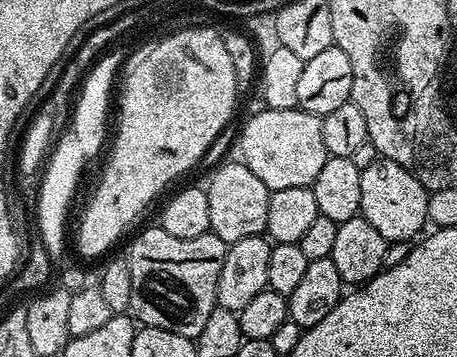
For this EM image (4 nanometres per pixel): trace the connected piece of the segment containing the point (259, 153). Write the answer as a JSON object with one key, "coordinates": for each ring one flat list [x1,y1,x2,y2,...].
{"coordinates":[[262,107,245,124,241,132,240,159,269,187,275,190,291,190,291,186,308,188,319,178,319,170,323,170,327,153,323,146,322,117,313,116,302,108,275,110]]}

